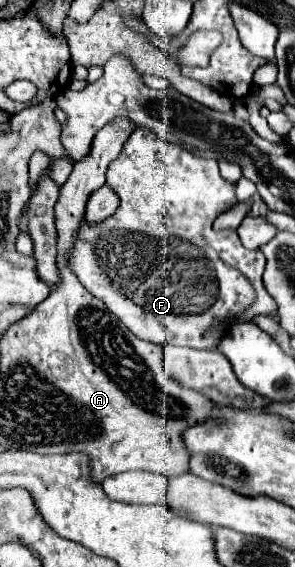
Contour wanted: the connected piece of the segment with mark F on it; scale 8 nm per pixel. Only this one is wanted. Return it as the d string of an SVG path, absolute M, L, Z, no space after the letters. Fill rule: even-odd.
M139 127L125 141L121 151L123 159L117 159L119 199L121 199L119 207L103 223L97 225L83 223L73 249L73 257L69 259L69 265L83 283L83 287L95 297L103 299L107 309L115 313L121 319L121 323L129 327L129 331L133 331L139 339L153 341L157 345L169 343L191 349L207 349L207 351L217 349L221 337L225 337L229 325L233 325L235 320L248 322L255 315L275 315L277 303L273 301L273 297L269 297L261 281L265 269L265 255L261 251L247 251L241 245L239 235L231 229L215 231L213 225L197 225L197 229L201 229L201 237L197 235L197 231L189 229L189 217L215 217L211 209L231 209L237 203L235 183L221 177L217 161L197 157L183 145L161 141L161 137L157 137L153 131ZM245 277L249 277L255 289L255 297Z

